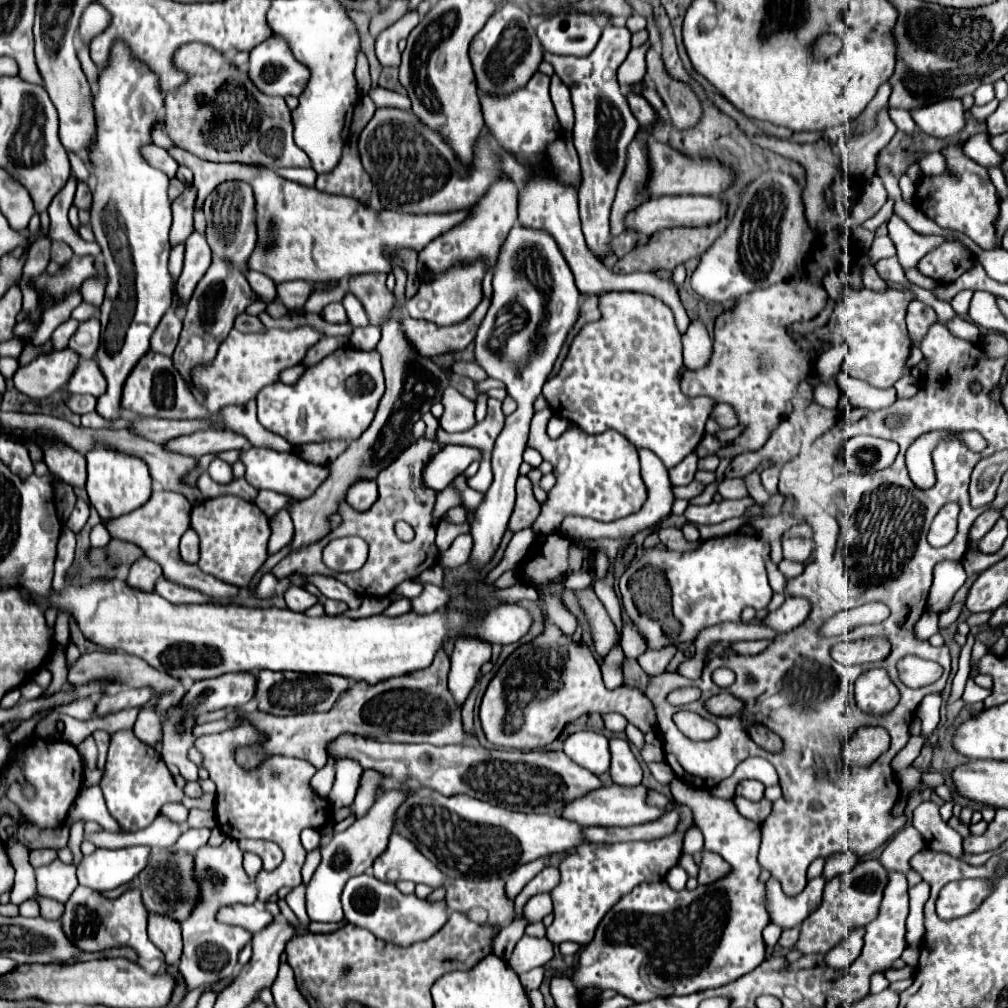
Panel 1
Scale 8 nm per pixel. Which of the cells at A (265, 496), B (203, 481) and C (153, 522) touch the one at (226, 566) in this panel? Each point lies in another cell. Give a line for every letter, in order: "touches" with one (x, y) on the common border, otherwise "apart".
A: touches (261, 510)
B: touches (215, 496)
C: touches (216, 578)

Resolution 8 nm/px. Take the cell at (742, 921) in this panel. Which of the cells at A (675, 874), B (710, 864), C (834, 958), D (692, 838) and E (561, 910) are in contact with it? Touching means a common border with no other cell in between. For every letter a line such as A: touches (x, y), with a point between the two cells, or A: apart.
A: touches (672, 889)
B: touches (723, 859)
C: apart
D: touches (702, 835)
E: touches (616, 903)

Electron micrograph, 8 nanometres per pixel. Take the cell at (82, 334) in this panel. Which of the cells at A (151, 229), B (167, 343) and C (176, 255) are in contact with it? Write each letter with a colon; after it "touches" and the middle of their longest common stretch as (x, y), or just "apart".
A: touches (99, 338)
B: apart
C: apart

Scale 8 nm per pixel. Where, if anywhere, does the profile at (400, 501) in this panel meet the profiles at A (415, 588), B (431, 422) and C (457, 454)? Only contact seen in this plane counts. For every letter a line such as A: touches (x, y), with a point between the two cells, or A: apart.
A: touches (402, 582)
B: touches (429, 439)
C: touches (424, 468)

